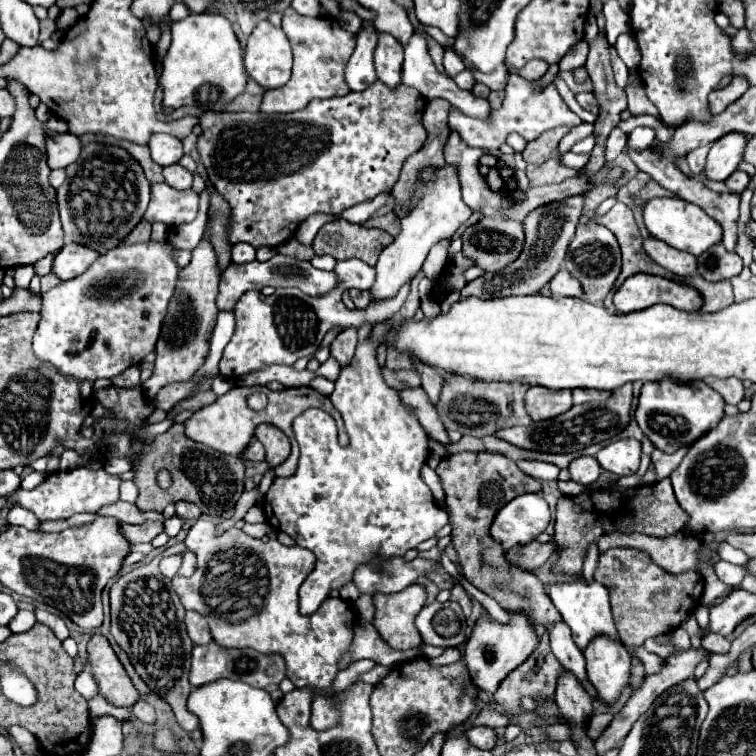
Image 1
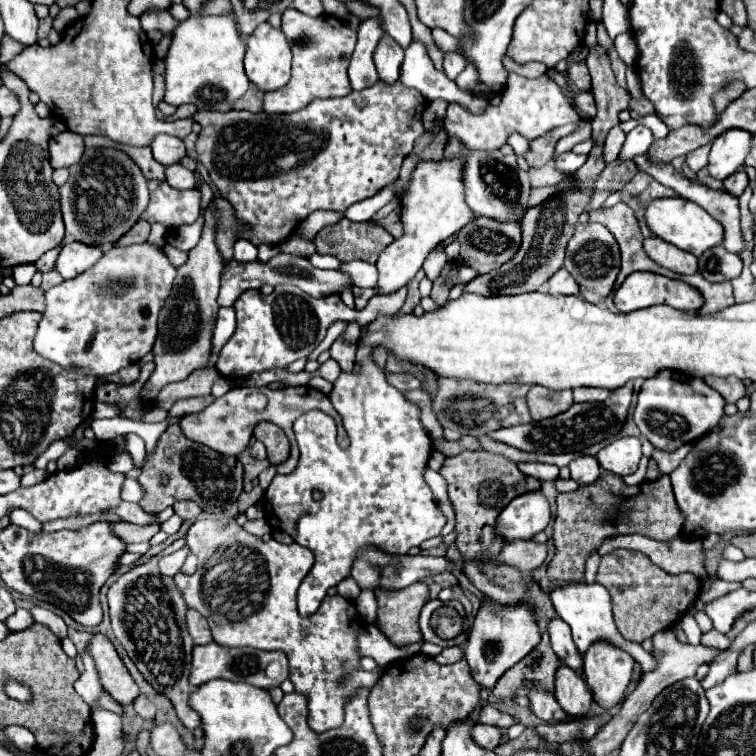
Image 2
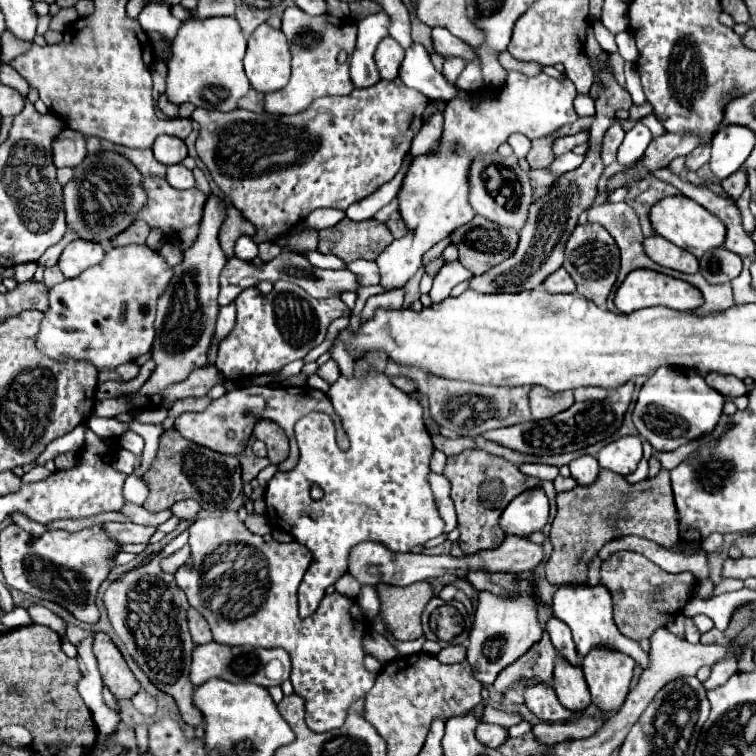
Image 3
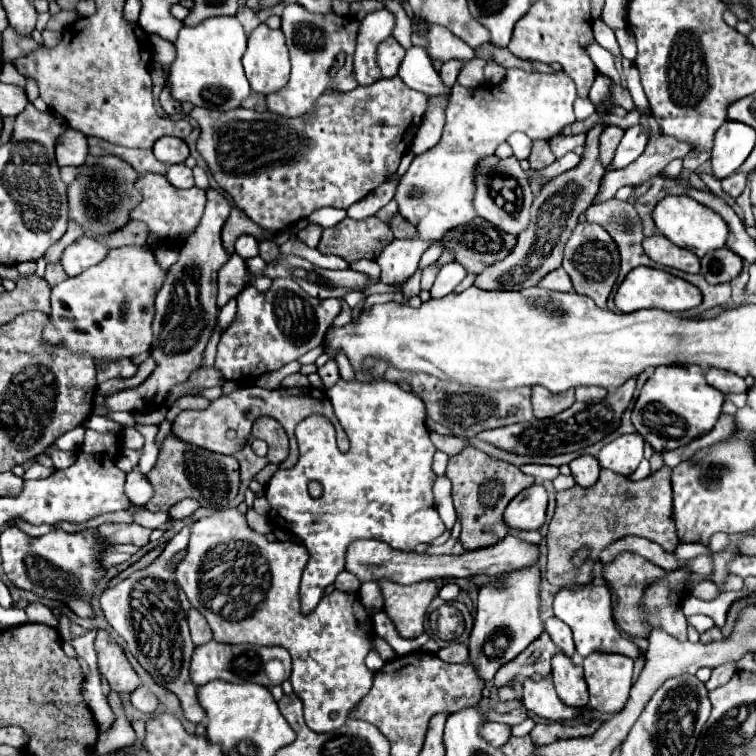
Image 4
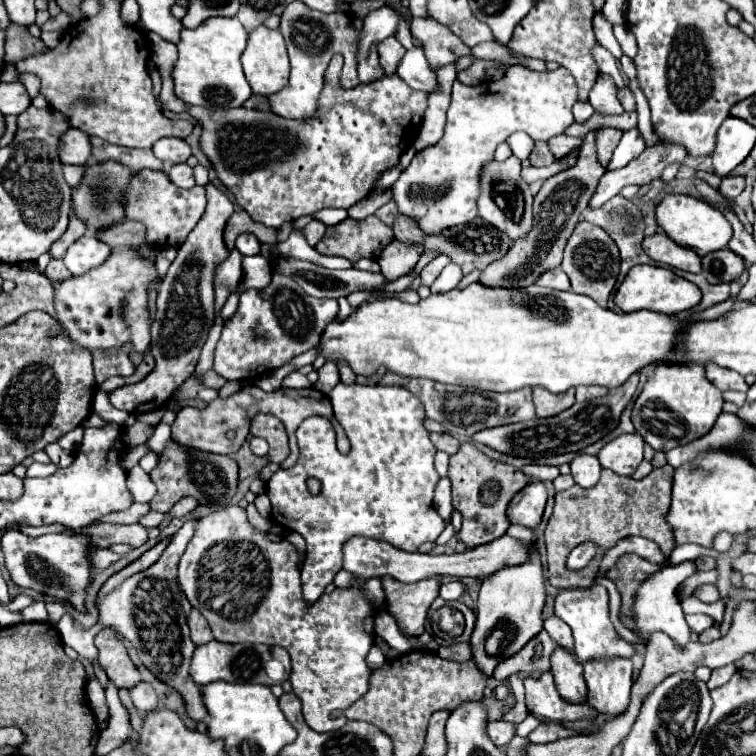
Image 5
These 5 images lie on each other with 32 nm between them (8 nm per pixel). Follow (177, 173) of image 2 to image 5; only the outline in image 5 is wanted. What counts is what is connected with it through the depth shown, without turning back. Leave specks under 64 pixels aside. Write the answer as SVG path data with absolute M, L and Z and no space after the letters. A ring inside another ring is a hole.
M174 164L168 172L170 180L180 186L180 188L192 188L196 182L194 182L194 174L192 174L192 168L188 164Z

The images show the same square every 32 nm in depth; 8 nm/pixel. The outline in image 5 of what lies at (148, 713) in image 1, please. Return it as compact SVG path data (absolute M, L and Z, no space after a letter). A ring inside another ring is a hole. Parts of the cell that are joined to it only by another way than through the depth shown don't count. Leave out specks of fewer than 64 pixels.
M148 682L136 684L136 688L130 690L130 696L132 696L134 706L140 712L148 712L148 710L154 710L158 706L158 696L156 696L152 684L148 684Z

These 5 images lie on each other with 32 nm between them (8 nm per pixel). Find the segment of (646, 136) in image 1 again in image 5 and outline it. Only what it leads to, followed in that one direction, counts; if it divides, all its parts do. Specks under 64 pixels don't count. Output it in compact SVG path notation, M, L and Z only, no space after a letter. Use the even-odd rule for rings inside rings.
M632 128L632 130L624 132L606 170L612 172L616 168L624 168L628 162L632 162L636 156L640 156L640 152L644 152L644 140L642 140L638 128Z

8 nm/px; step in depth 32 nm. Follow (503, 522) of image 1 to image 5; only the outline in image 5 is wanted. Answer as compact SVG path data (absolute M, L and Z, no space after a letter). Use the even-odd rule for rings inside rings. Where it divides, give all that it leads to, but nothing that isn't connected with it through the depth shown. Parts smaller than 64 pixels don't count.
M542 482L526 484L508 504L508 520L526 528L536 528L546 506L546 488Z

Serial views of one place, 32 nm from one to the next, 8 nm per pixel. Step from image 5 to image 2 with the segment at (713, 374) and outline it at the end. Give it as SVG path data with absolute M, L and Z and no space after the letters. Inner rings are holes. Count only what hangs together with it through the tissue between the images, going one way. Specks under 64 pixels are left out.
M706 376L704 382L708 386L712 386L714 390L718 390L726 402L736 402L738 398L742 398L746 394L746 386L736 380L734 376L726 376L726 378L718 378L718 376Z

